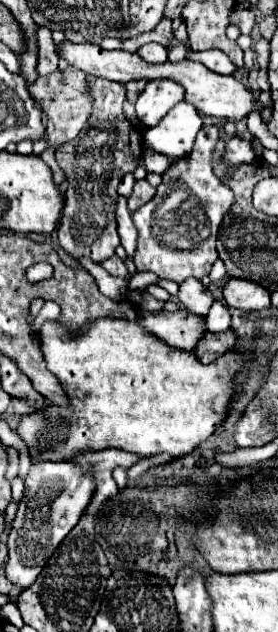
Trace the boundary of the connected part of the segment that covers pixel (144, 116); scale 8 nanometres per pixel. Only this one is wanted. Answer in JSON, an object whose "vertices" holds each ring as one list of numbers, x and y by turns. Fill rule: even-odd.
{"vertices":[[169,79,149,81,135,103,137,119,147,127,155,127,183,99,183,93,183,87]]}

